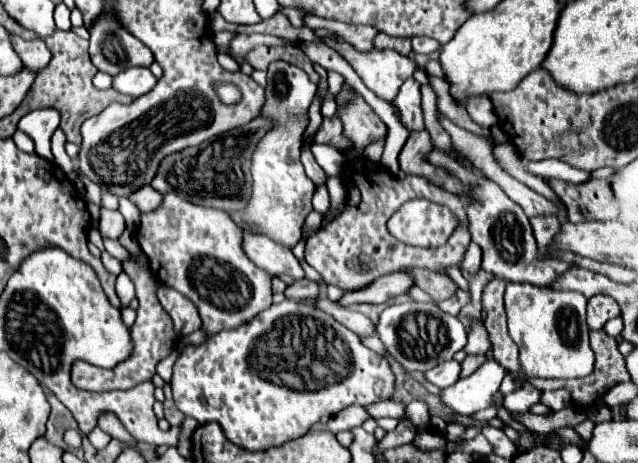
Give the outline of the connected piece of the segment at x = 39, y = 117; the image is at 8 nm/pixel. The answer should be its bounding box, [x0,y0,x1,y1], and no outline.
[19,109,59,161]

